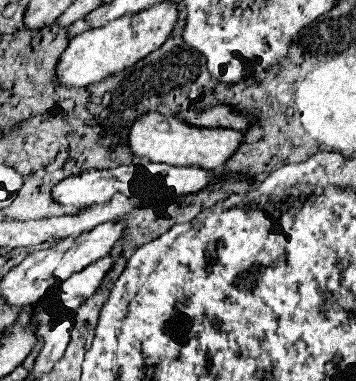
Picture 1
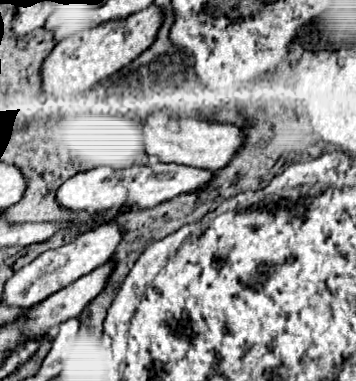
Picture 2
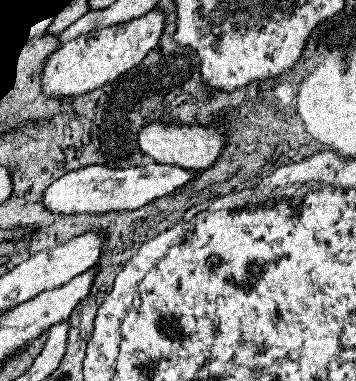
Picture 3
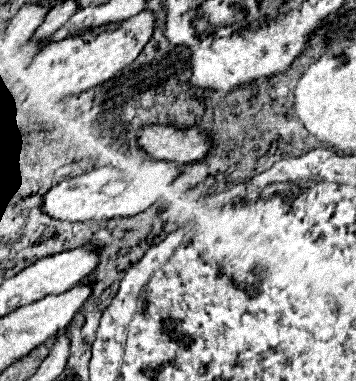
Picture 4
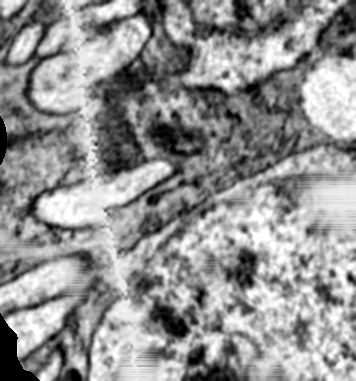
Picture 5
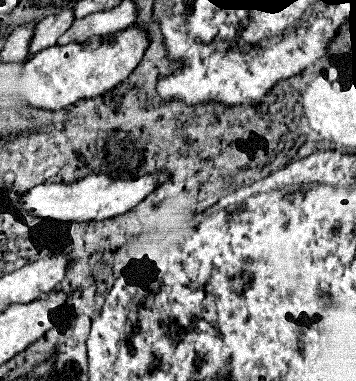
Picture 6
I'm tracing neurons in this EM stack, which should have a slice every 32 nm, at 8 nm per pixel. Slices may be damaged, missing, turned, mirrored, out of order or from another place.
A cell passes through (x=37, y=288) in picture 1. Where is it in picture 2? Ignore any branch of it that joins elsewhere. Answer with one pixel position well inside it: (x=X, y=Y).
(x=55, y=270)

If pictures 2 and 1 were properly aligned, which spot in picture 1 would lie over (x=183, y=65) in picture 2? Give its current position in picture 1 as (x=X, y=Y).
(x=191, y=64)

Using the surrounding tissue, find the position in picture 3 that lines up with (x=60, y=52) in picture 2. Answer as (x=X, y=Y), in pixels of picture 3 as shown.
(x=68, y=52)

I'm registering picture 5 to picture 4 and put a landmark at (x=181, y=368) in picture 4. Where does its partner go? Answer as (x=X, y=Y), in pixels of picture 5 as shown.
(x=174, y=357)

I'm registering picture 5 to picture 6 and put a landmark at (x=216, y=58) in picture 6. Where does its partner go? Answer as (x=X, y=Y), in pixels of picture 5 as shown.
(x=214, y=51)

